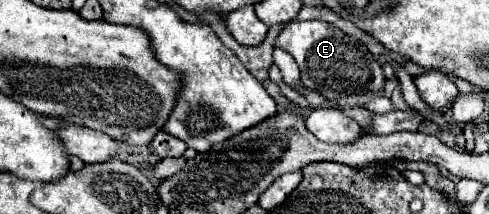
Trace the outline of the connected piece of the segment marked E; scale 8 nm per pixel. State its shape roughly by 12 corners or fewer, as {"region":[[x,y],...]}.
{"region":[[290,21],[274,47],[340,101],[386,79],[366,45],[326,21]]}

